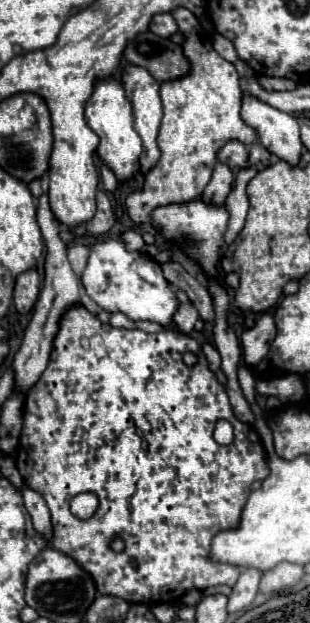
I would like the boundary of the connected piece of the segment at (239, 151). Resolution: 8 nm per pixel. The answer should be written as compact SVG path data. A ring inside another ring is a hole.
M230 140L218 150L218 162L228 164L230 168L244 168L248 162L248 150L242 142Z

